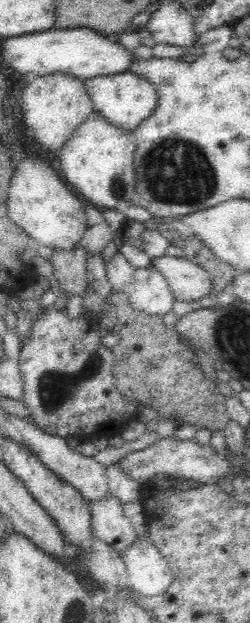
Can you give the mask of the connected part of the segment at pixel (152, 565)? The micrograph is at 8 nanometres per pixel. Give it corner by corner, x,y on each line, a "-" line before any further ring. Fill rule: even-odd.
148,536
137,539
121,557
128,571
129,587
137,595
144,598
161,596
172,587
172,571

